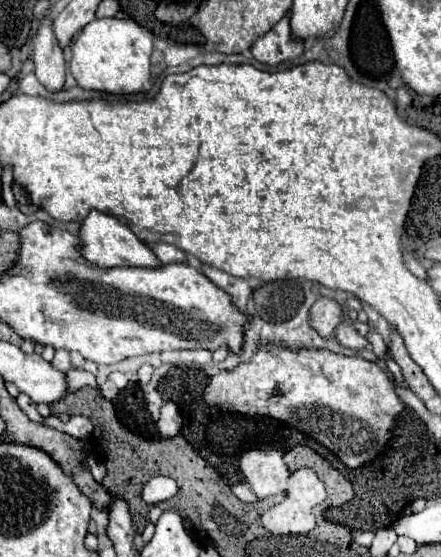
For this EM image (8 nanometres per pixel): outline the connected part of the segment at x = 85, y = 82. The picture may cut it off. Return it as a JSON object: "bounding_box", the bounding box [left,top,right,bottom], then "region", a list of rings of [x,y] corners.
{"bounding_box":[71,19,153,95],"region":[[[93,19],[73,43],[71,73],[79,87],[109,95],[133,95],[151,89],[153,35],[131,19]]]}

